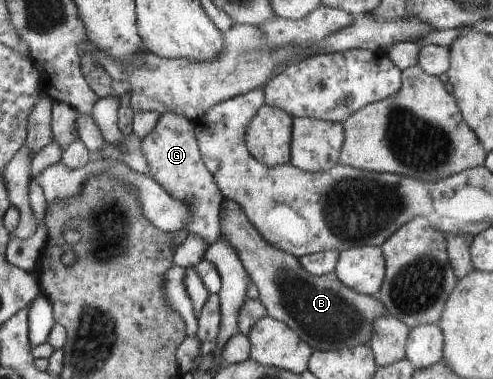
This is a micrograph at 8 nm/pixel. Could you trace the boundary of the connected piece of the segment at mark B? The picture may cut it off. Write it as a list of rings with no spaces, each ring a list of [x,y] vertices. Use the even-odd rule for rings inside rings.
[[[224,199],[220,215],[222,235],[241,256],[243,265],[250,279],[257,285],[259,301],[267,308],[268,314],[284,321],[294,332],[298,333],[315,350],[329,351],[335,348],[354,348],[361,344],[369,344],[374,334],[374,319],[389,314],[387,308],[374,296],[360,294],[347,287],[335,272],[318,276],[307,271],[300,258],[290,252],[275,247],[268,242],[254,223],[247,217],[243,208],[235,200]]]

